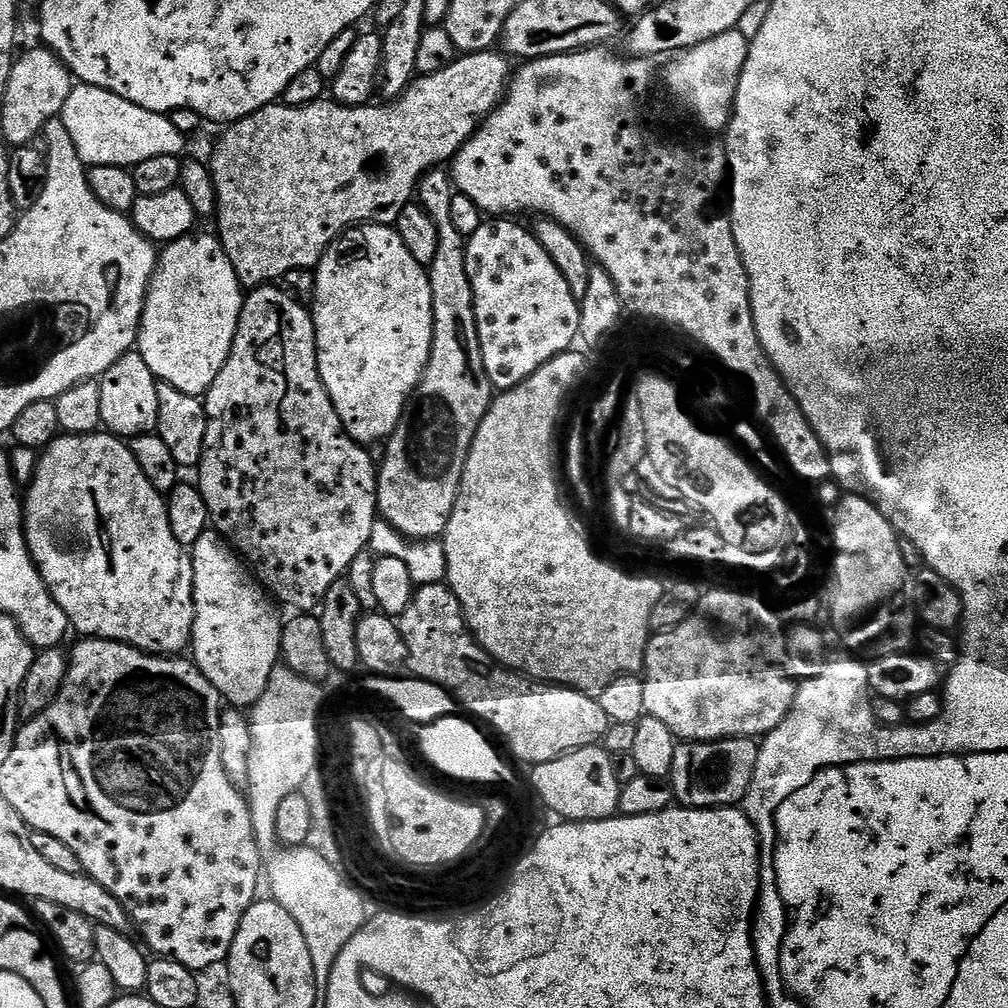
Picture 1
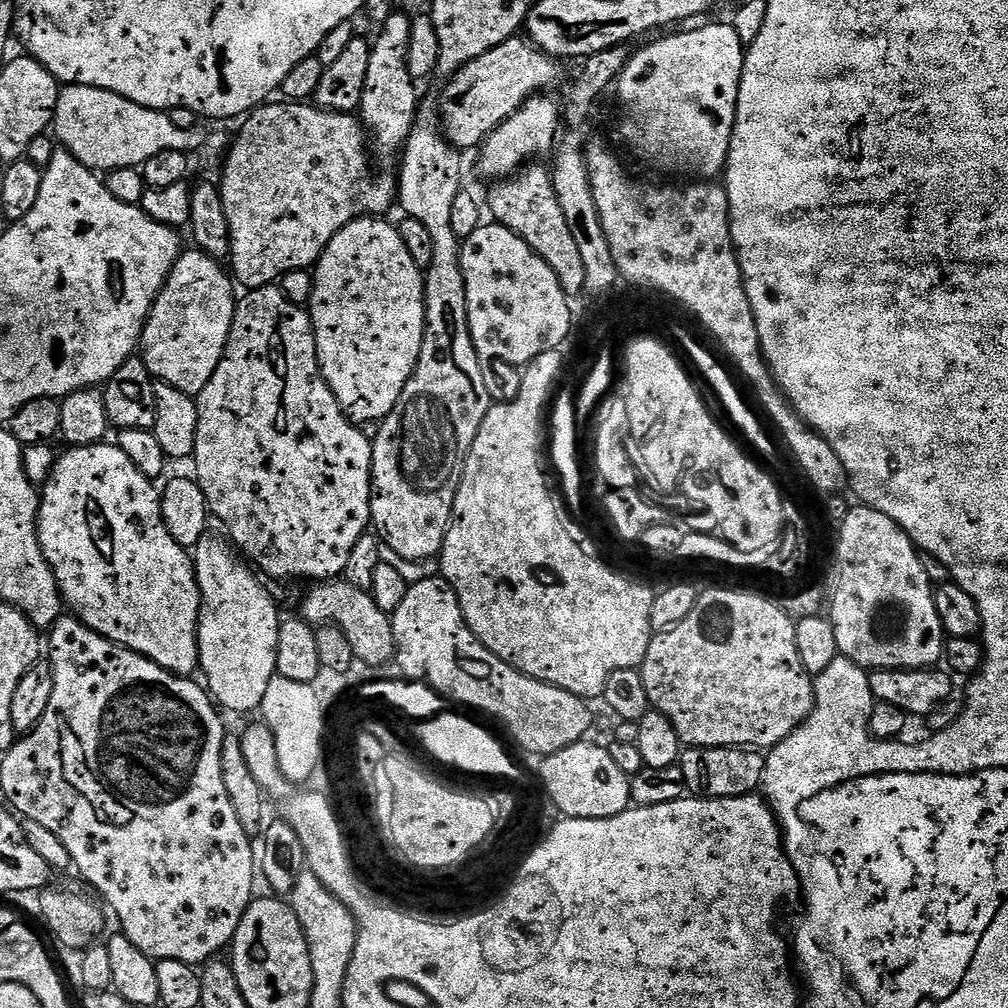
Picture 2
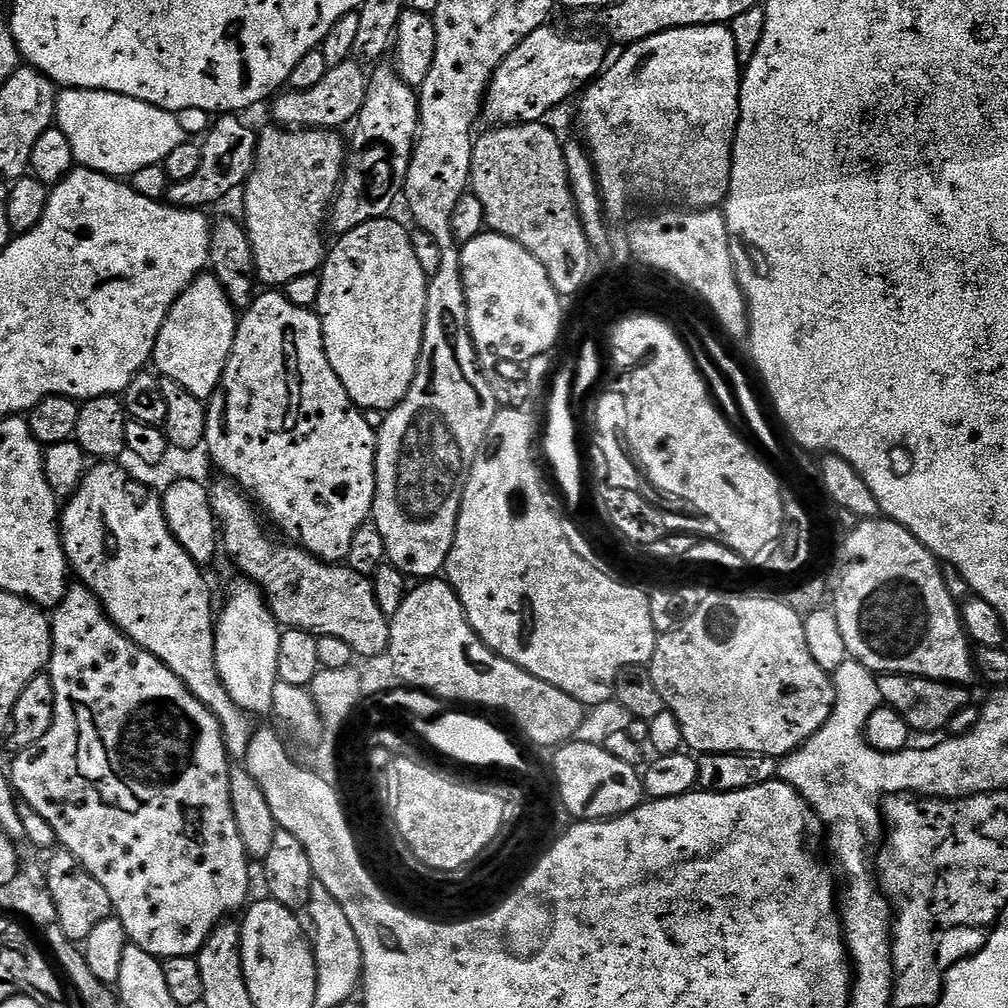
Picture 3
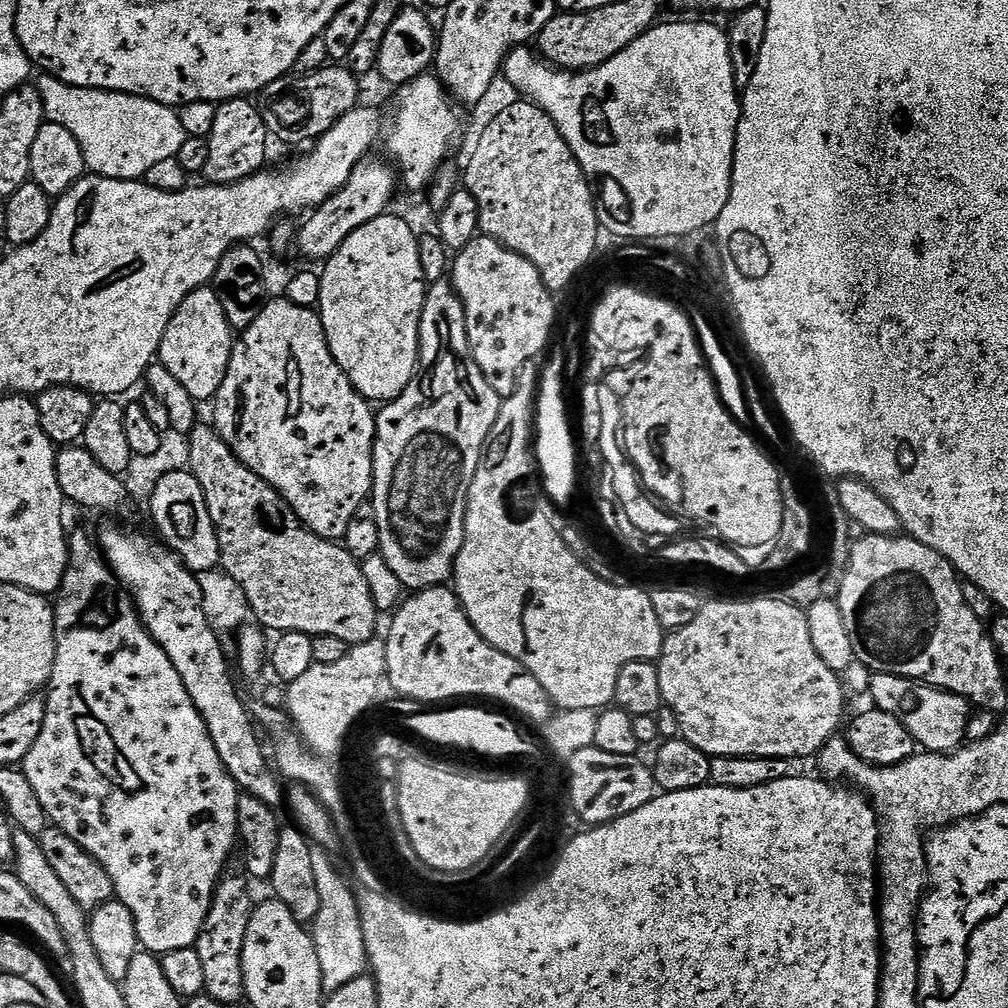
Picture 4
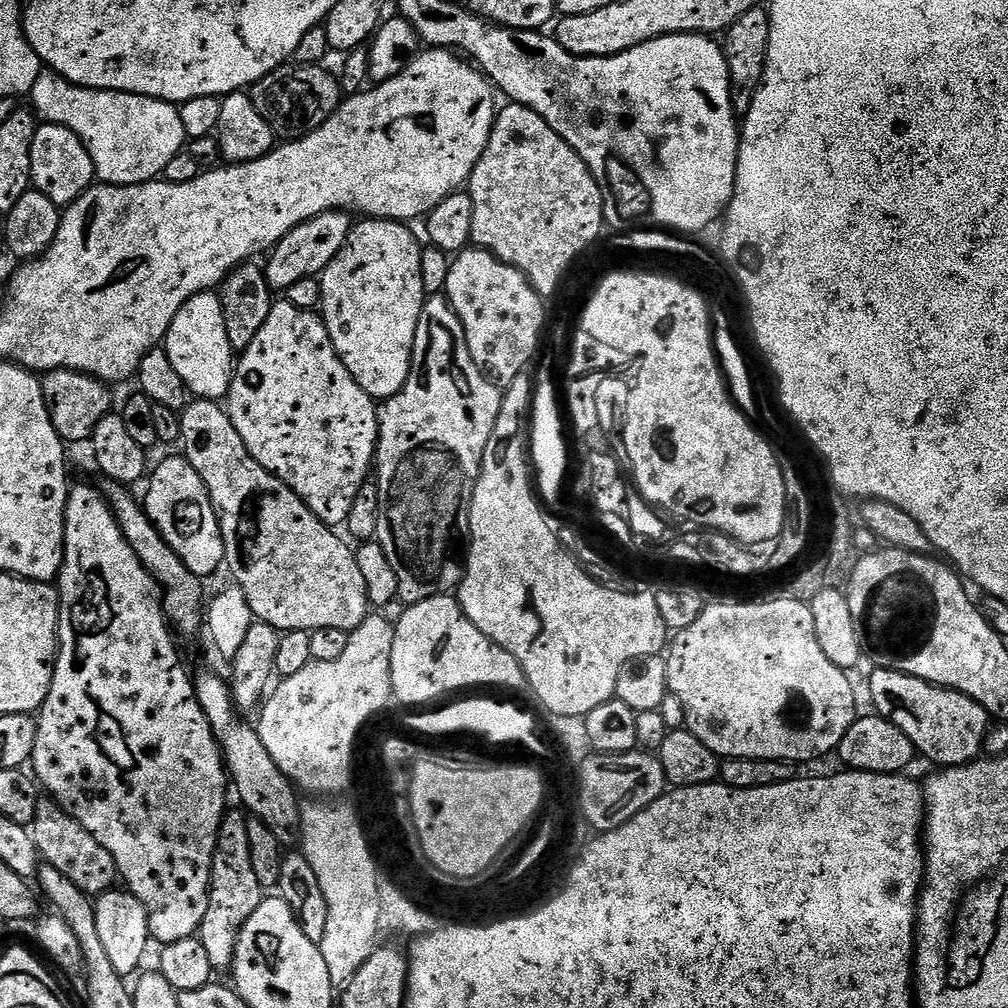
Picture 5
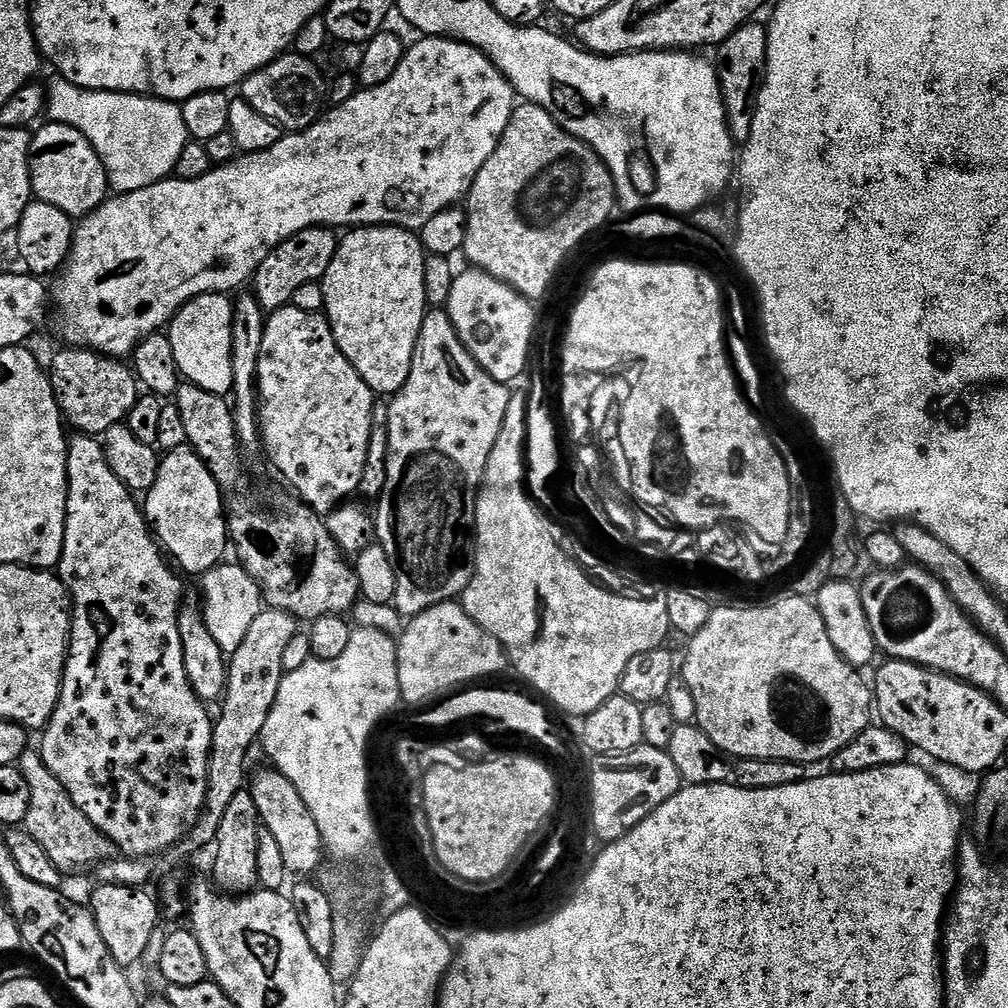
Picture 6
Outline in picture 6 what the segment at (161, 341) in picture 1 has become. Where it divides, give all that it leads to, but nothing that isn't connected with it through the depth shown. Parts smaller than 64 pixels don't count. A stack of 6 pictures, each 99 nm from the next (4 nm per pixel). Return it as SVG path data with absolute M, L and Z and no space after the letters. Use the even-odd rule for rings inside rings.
M204 292L181 306L166 328L181 377L222 397L232 390L232 305L223 292Z

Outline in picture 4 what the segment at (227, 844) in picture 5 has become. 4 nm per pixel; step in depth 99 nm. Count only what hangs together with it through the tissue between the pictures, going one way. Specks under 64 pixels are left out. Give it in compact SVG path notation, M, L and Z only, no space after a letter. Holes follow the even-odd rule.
M225 875L216 885L210 914L206 914L204 929L196 939L195 946L198 959L202 962L203 995L214 998L214 1002L222 1002L225 1006L232 1006L245 999L244 947L246 930L250 930L254 900L248 897L249 881L243 875L240 876Z

